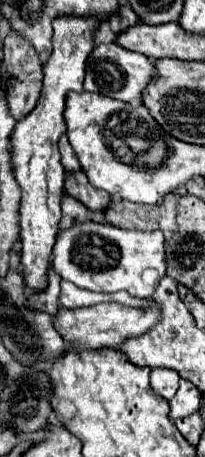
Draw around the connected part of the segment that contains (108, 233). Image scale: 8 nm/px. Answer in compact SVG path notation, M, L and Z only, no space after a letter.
M85 222L61 230L53 246L53 270L79 288L91 292L127 290L131 296L147 298L155 292L155 284L165 276L163 232L123 230L111 224Z

